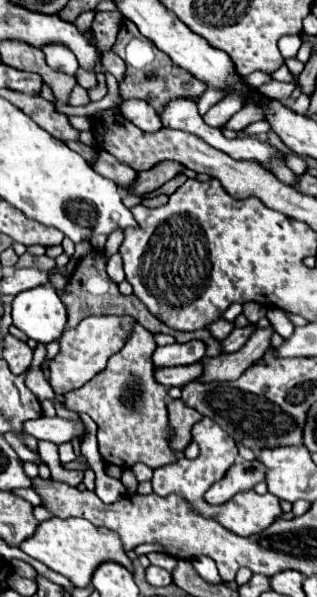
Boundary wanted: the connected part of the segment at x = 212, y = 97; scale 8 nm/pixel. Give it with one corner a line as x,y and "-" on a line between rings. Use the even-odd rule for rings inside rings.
206,89
202,95
200,95
200,115
204,115
214,103
218,103
224,95
220,91
212,91
212,89

